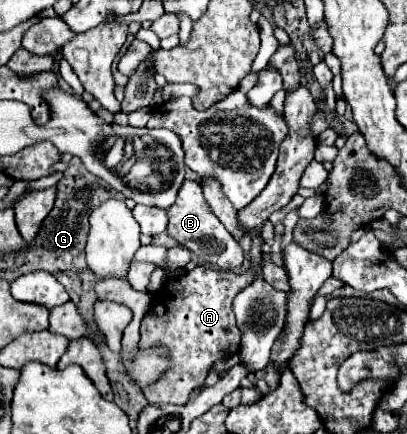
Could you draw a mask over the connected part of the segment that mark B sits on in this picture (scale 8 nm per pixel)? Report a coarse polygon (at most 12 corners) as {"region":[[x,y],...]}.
{"region":[[185,181],[167,233],[201,263],[237,269],[243,249]]}

